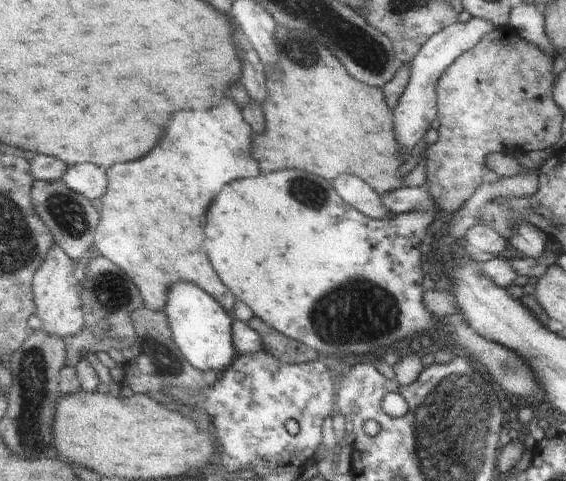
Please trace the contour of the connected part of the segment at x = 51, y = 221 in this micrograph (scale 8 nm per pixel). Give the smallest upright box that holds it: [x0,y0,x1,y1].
[31,179,100,260]

